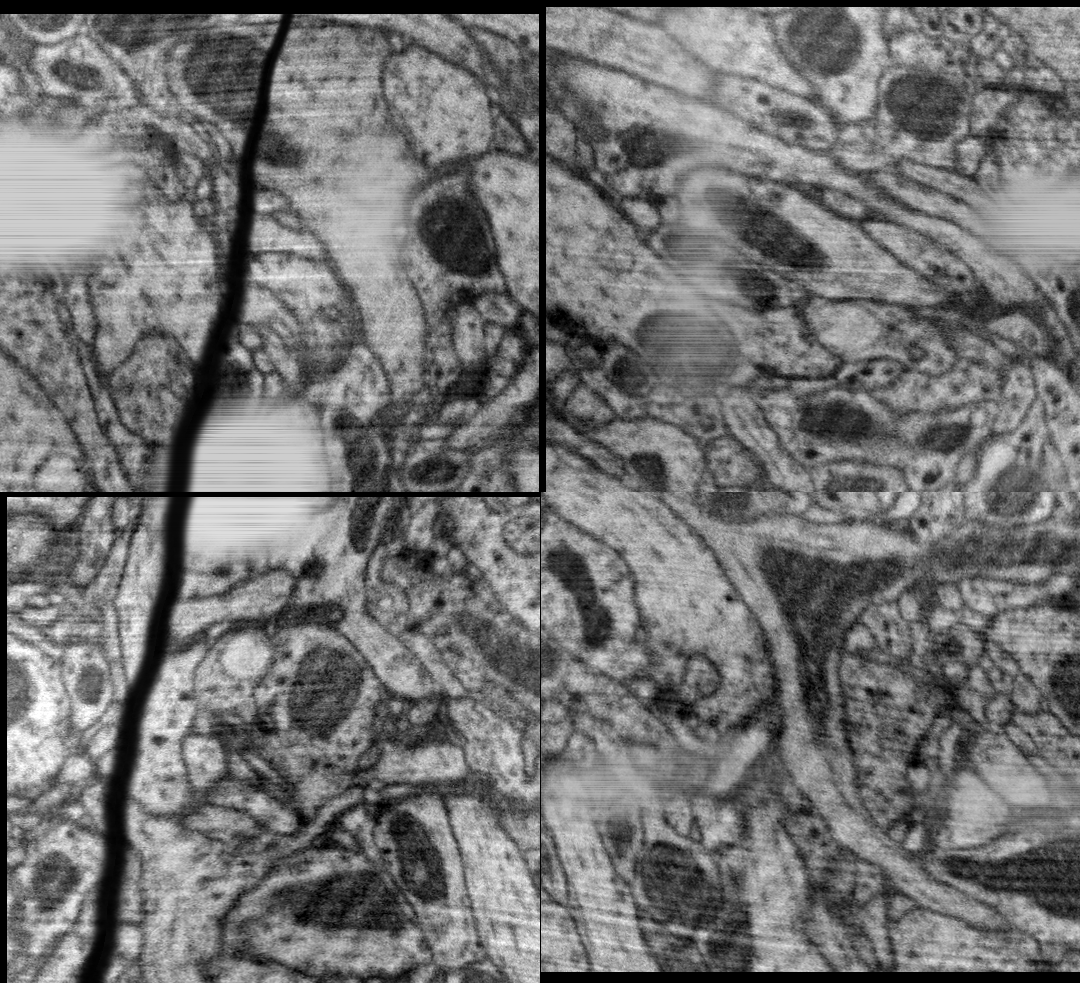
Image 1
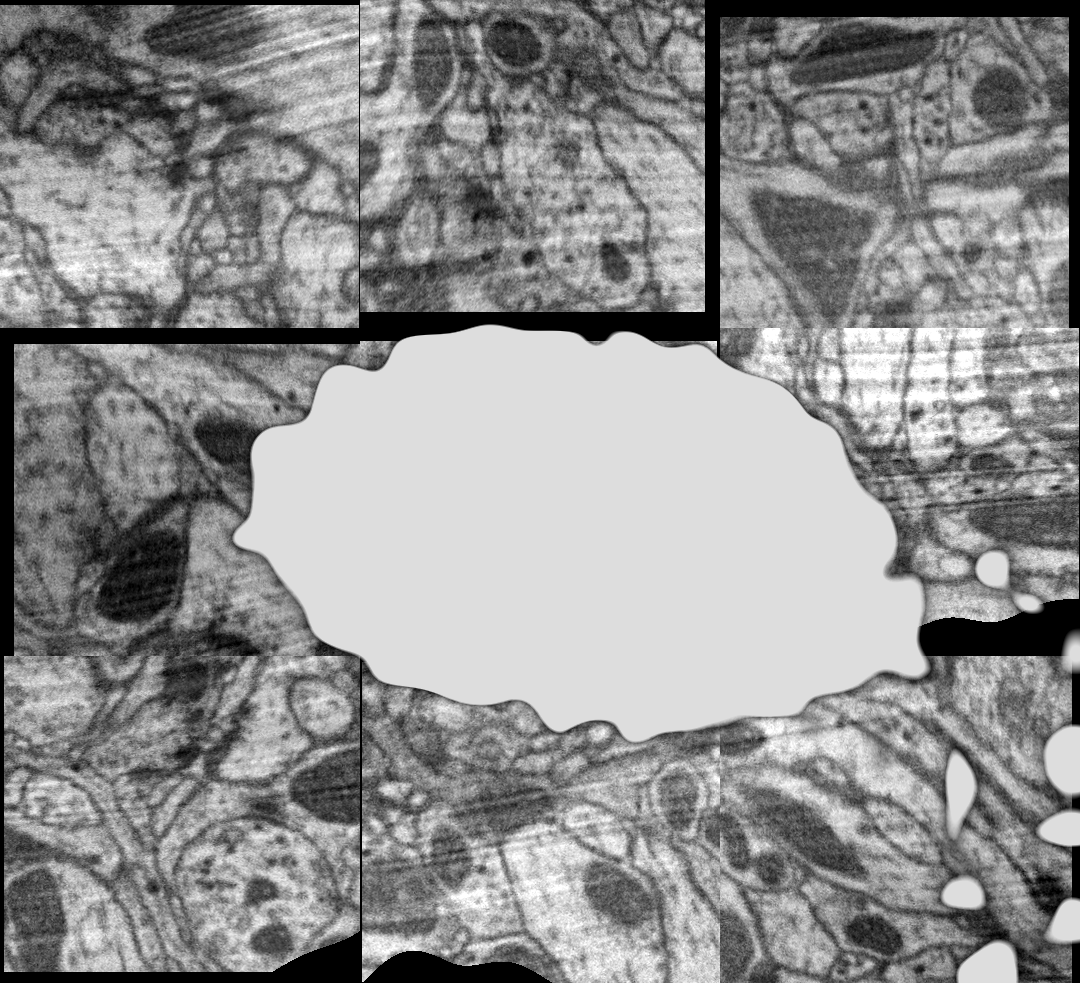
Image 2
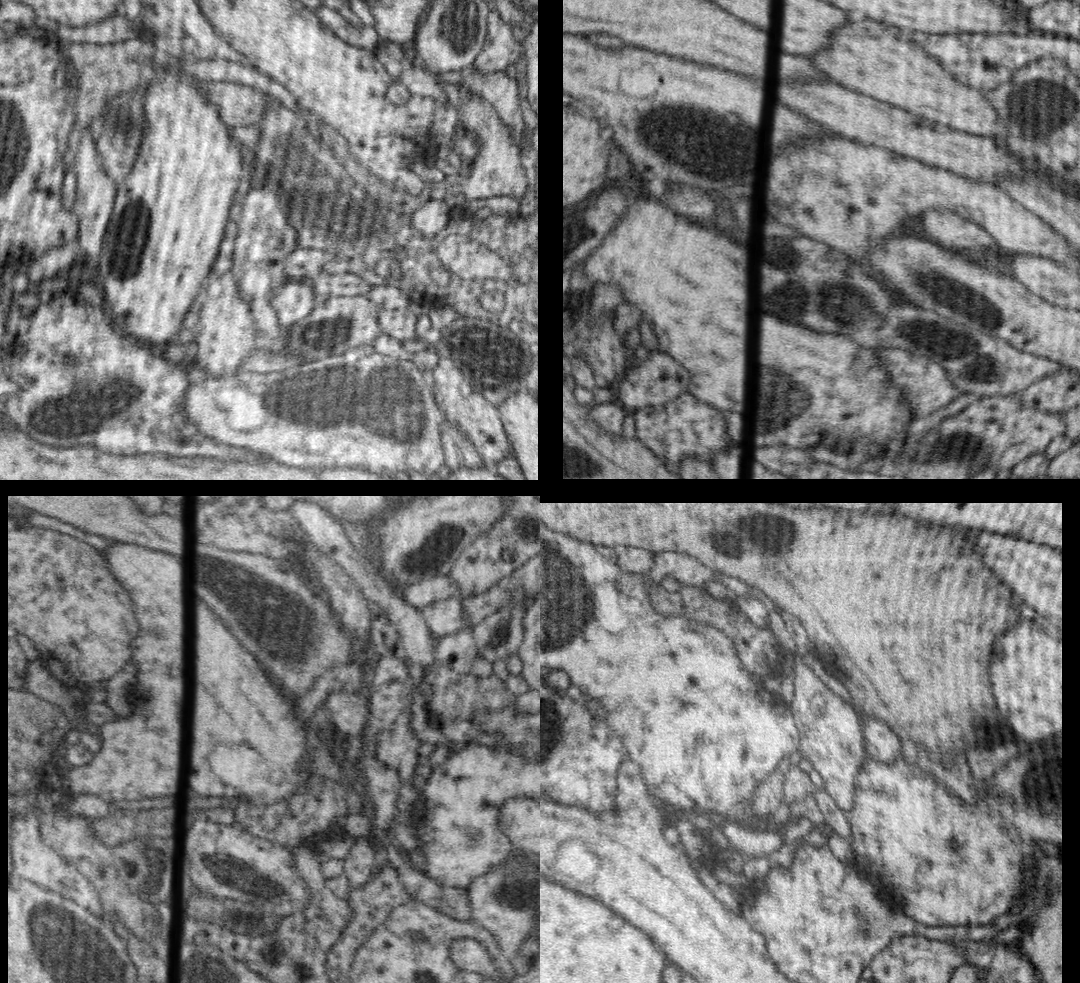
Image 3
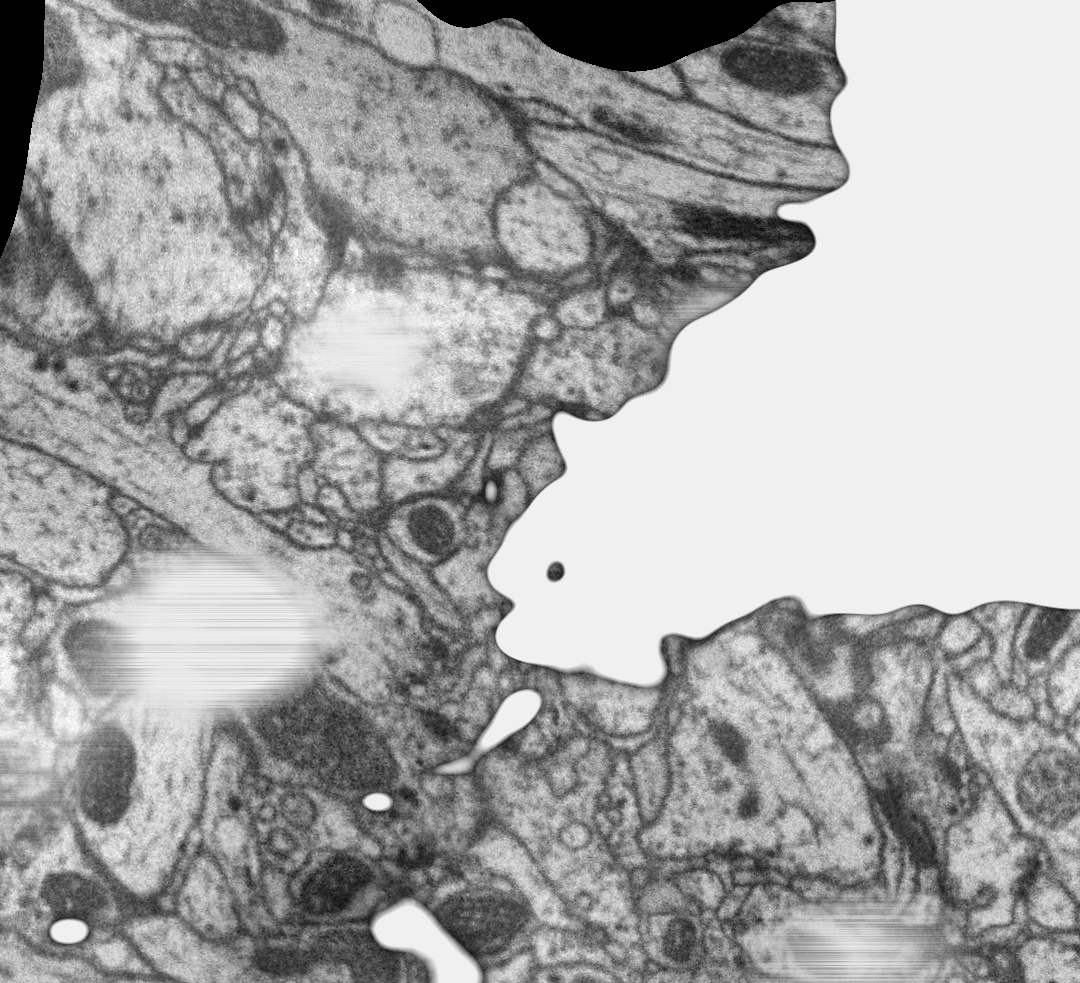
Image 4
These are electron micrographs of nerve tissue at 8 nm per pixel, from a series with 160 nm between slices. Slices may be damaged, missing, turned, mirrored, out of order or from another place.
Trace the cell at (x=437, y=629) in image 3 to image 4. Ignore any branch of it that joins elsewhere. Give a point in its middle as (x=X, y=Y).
(x=959, y=633)

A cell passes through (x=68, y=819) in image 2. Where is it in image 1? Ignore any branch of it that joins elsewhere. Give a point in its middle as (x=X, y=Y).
(x=722, y=824)

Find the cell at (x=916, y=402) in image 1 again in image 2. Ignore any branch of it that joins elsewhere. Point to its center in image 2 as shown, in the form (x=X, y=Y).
(x=939, y=965)

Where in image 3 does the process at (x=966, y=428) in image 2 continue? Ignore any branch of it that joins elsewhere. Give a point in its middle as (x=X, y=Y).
(x=295, y=300)

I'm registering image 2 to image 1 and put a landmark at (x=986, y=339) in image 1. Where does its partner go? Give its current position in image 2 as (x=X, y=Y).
(x=951, y=931)

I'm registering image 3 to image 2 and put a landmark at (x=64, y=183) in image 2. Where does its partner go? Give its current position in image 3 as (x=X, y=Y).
(x=657, y=684)

